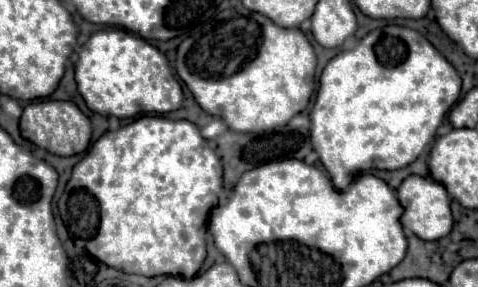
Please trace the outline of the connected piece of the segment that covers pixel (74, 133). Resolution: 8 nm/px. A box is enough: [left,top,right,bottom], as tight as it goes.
[21,100,91,156]

